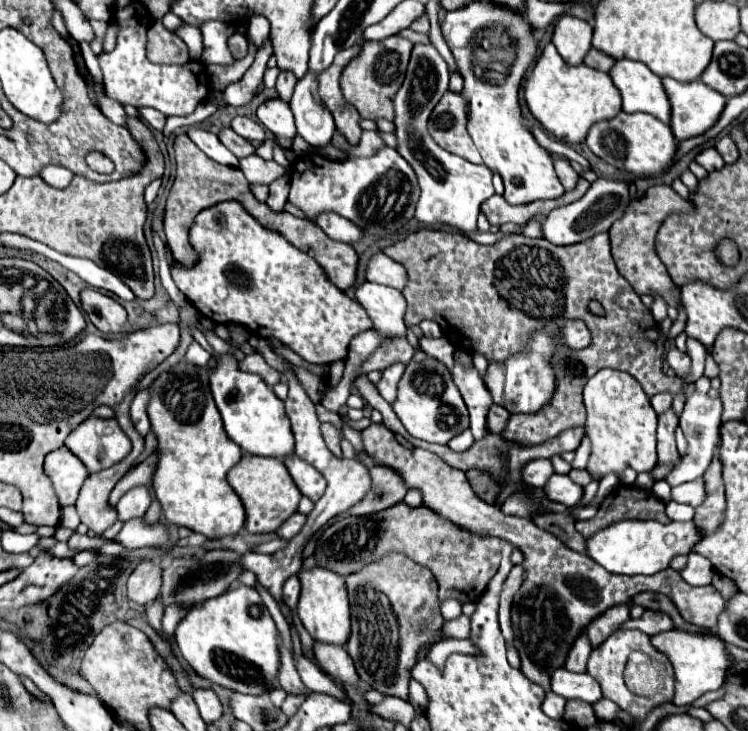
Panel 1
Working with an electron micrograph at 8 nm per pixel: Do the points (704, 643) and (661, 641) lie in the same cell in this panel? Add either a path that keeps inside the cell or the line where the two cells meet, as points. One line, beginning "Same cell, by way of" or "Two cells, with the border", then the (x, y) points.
Same cell, by way of (682, 638)

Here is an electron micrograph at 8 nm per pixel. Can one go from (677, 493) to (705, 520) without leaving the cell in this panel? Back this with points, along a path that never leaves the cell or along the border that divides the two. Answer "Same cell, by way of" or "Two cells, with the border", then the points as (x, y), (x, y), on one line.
Two cells, with the border (696, 509), (698, 506), (701, 506), (705, 502), (707, 496), (707, 490), (705, 489), (705, 480), (703, 477)

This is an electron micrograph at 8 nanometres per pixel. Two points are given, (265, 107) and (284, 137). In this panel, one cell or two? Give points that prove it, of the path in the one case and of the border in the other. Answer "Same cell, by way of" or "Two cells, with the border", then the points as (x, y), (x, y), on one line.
Same cell, by way of (270, 124)

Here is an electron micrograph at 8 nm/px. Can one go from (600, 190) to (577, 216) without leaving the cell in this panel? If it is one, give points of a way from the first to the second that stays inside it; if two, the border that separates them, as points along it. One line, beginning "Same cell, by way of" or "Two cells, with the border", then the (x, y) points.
Same cell, by way of (576, 212)

